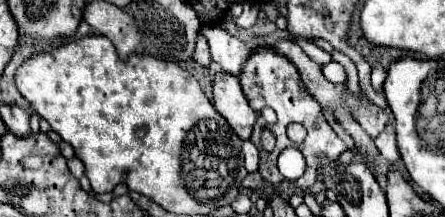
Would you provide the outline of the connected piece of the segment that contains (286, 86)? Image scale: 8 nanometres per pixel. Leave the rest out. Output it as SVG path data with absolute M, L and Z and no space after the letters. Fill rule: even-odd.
M259 48L255 54L251 54L251 58L247 60L247 64L243 66L243 76L239 78L241 86L243 86L243 94L249 102L249 106L259 112L263 106L271 106L277 114L277 122L273 126L269 126L261 116L257 118L255 126L253 126L253 134L251 134L251 142L257 146L261 162L259 162L259 172L261 176L271 182L271 184L279 184L285 178L279 174L277 170L277 156L287 148L287 146L297 146L299 152L305 156L307 160L307 170L305 174L299 178L299 188L301 190L311 190L317 182L317 168L319 168L319 156L325 156L327 160L335 162L347 148L343 144L343 140L333 132L333 128L329 126L329 122L323 118L323 112L319 108L319 104L315 102L315 98L307 92L307 88L303 86L303 80L299 76L299 72L295 70L295 66L291 66L291 62L287 62L287 58L283 58L281 54L275 54L275 50L271 48ZM291 122L299 122L303 124L303 128L307 130L307 138L301 144L295 144L287 138L285 130ZM261 128L269 128L275 138L277 138L277 146L273 152L265 152L259 144L259 132Z

